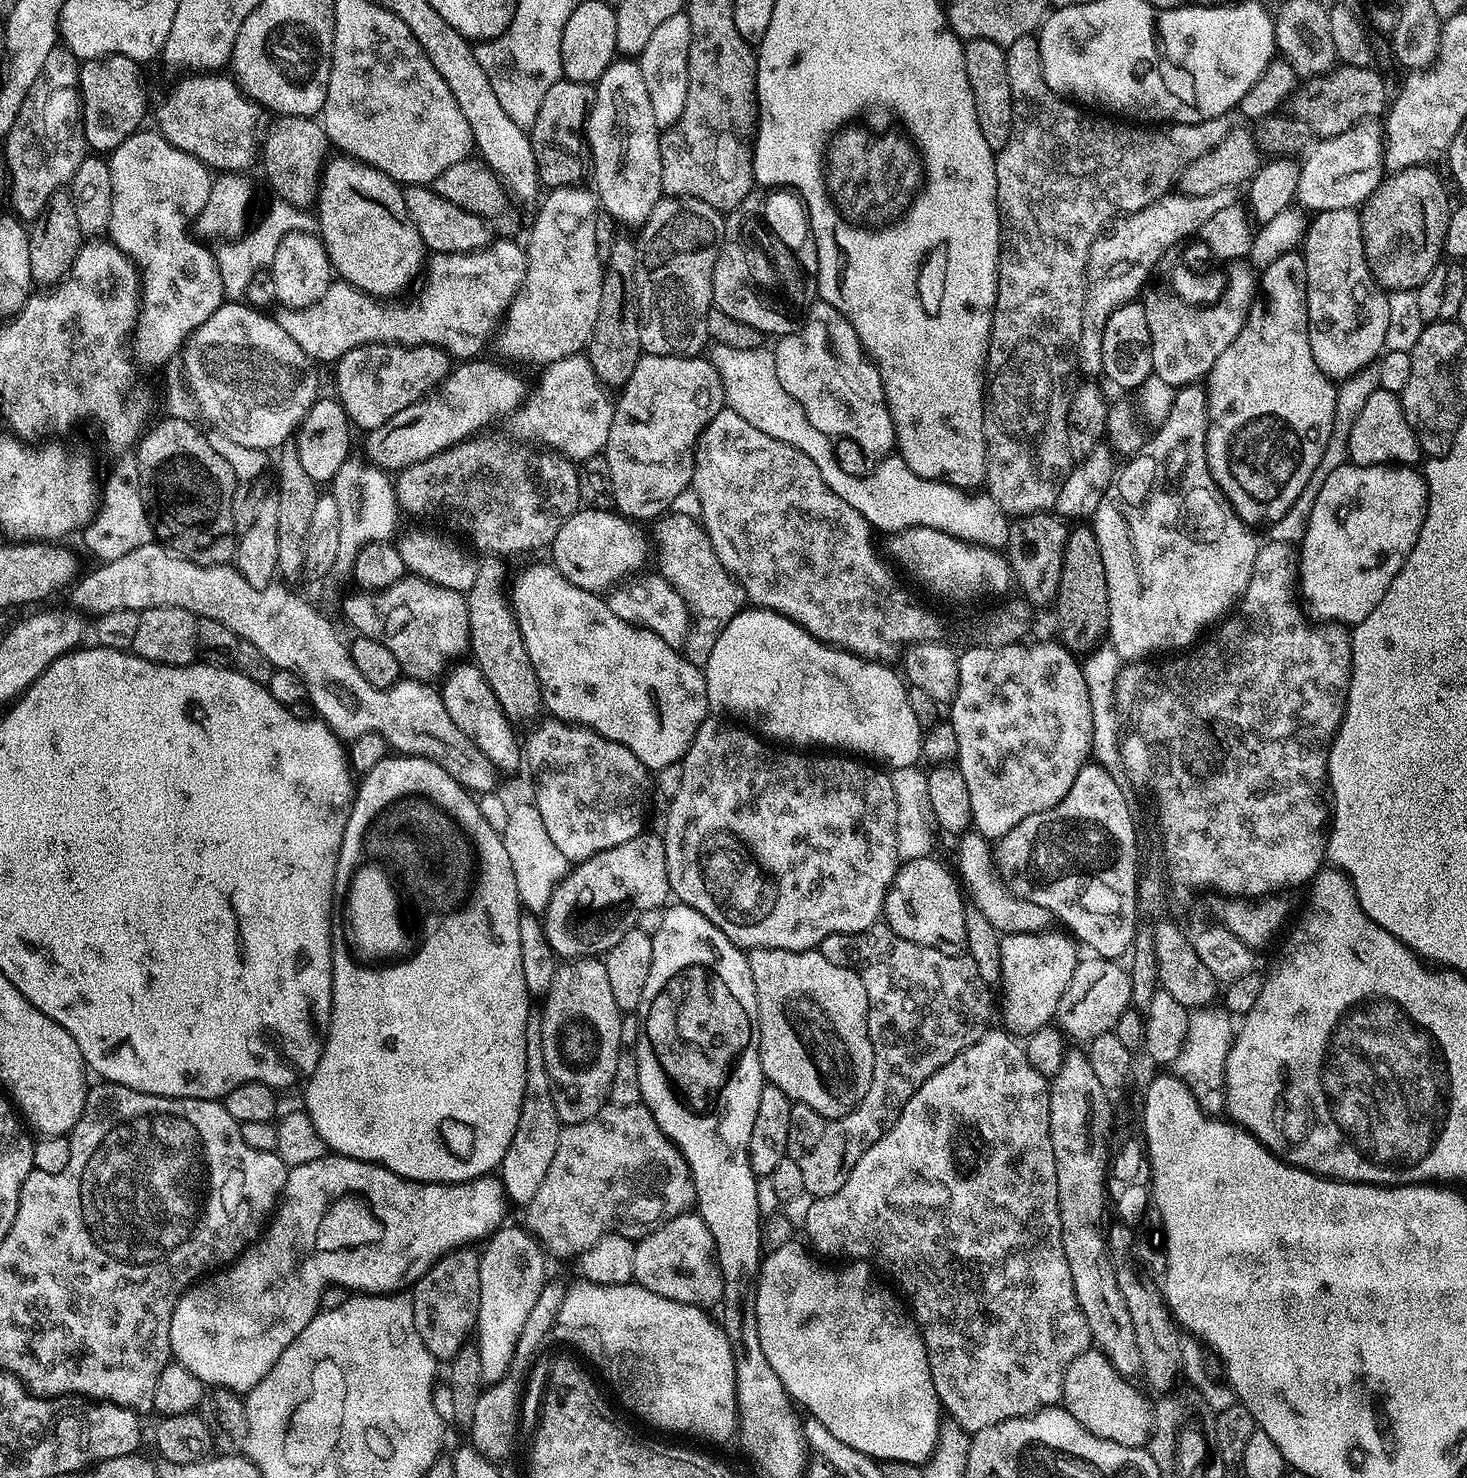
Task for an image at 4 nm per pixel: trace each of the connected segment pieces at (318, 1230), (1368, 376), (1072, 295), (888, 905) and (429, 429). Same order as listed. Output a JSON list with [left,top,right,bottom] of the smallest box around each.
[[170,1154,508,1394],[1267,362,1380,546],[984,35,1234,517],[882,856,968,956],[367,358,524,474]]

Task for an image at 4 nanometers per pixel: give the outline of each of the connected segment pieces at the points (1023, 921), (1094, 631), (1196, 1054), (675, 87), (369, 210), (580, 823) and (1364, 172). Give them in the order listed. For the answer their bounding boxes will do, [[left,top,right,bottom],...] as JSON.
[[956,830,1054,936],[1054,524,1109,651],[1174,1006,1234,1114],[638,11,691,130],[318,154,426,298],[526,718,650,862],[1297,122,1385,213]]

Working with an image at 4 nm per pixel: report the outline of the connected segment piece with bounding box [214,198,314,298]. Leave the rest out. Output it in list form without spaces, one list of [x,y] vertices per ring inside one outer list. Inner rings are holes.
[[[276,198],[269,206],[268,213],[260,220],[260,225],[251,232],[245,231],[239,238],[229,239],[227,242],[220,242],[214,248],[216,265],[222,274],[222,286],[224,295],[228,298],[240,298],[245,295],[250,284],[257,279],[258,274],[263,273],[269,267],[276,253],[276,248],[284,241],[284,237],[291,232],[303,232],[314,224],[307,215],[305,209],[295,204],[288,204],[287,201]]]

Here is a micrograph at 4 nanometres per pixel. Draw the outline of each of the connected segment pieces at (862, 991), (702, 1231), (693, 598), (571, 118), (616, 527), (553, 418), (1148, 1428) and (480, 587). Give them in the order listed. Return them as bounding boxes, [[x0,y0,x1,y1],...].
[[747,948,874,1118],[632,1214,724,1306],[655,511,745,669],[530,79,595,189],[550,506,648,594],[532,355,616,462],[1062,1350,1153,1448],[466,558,544,726]]

